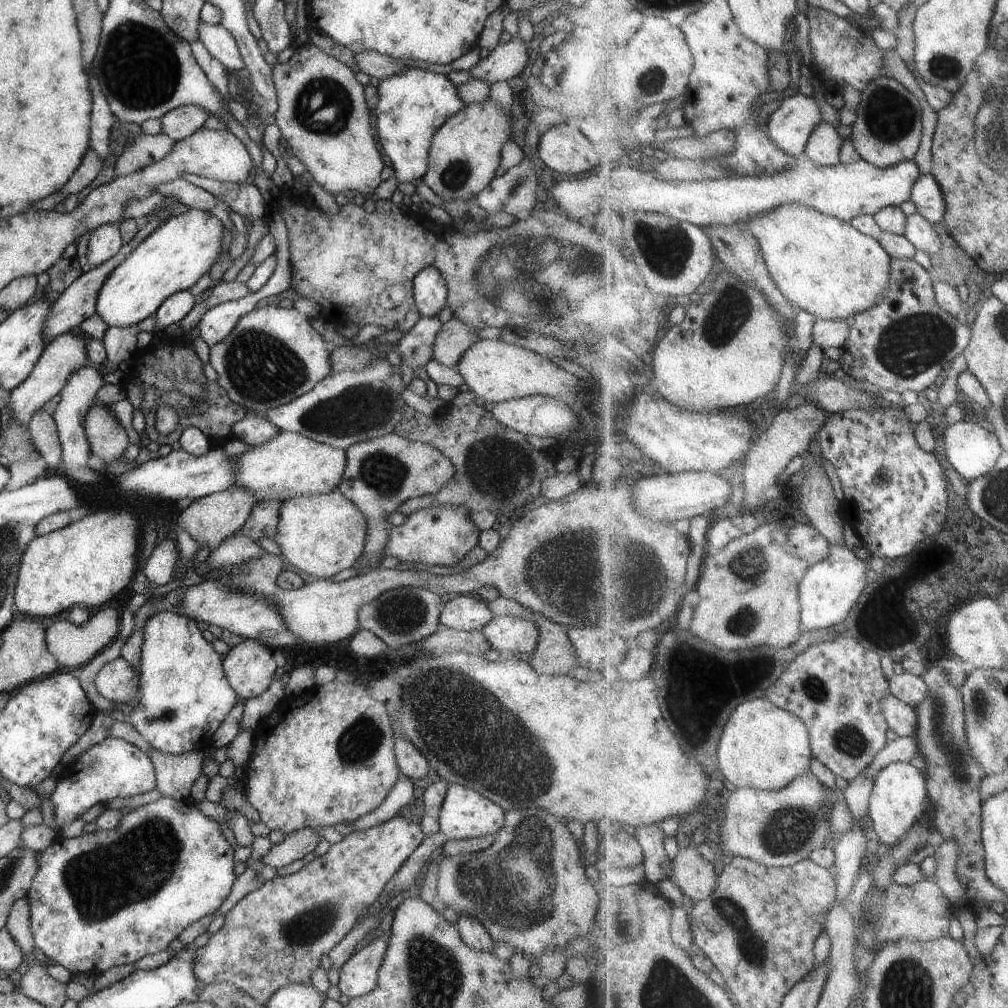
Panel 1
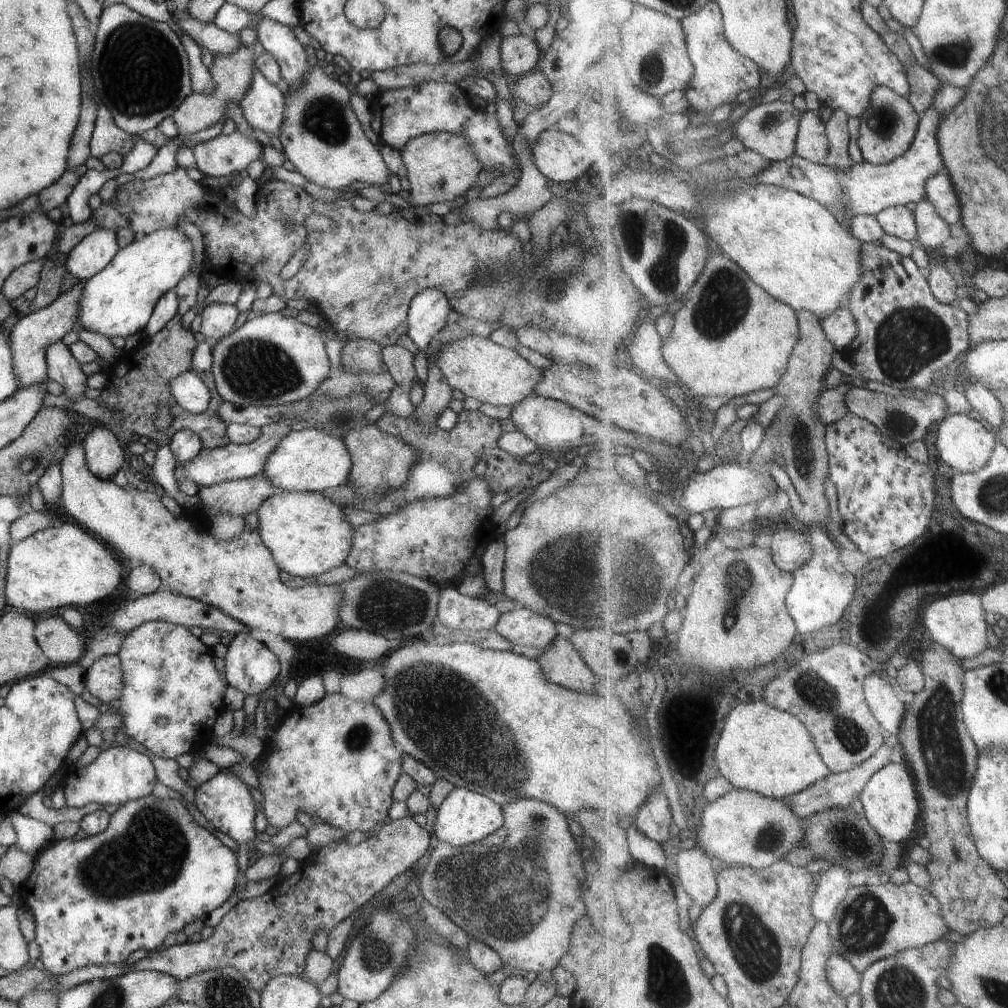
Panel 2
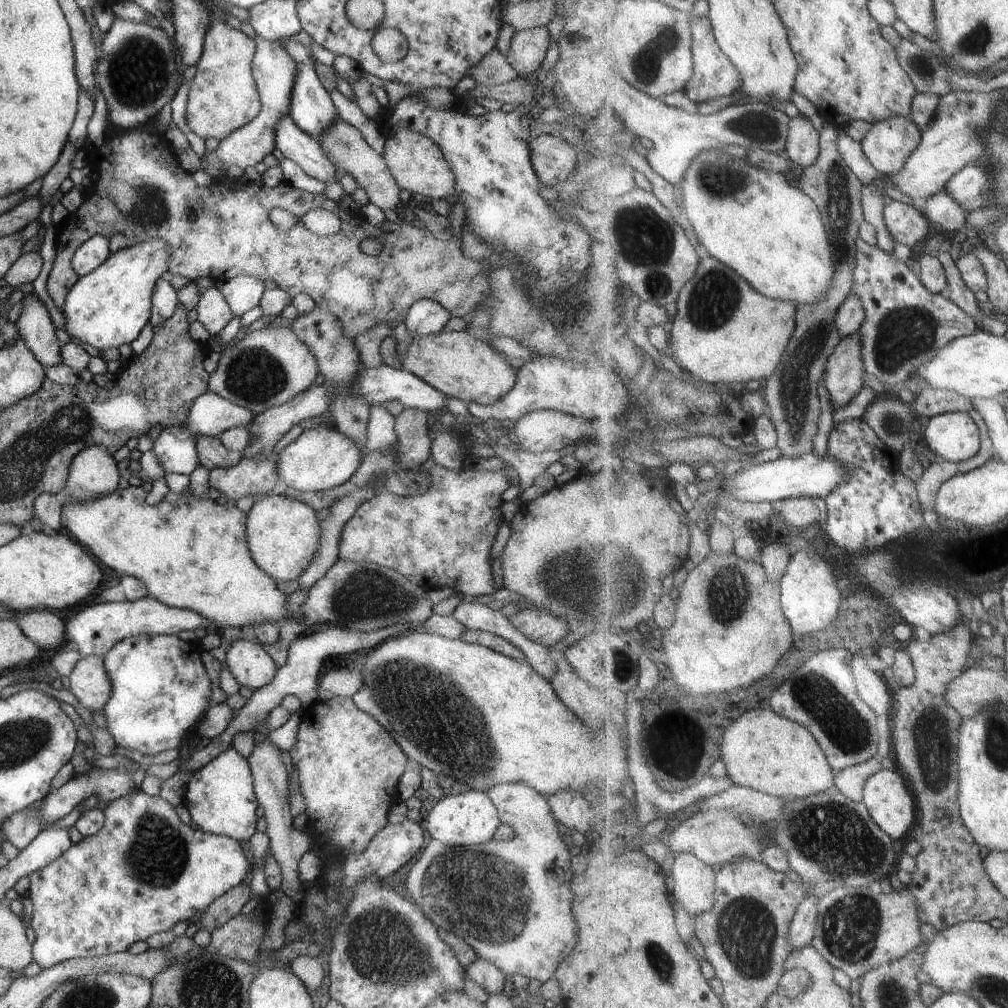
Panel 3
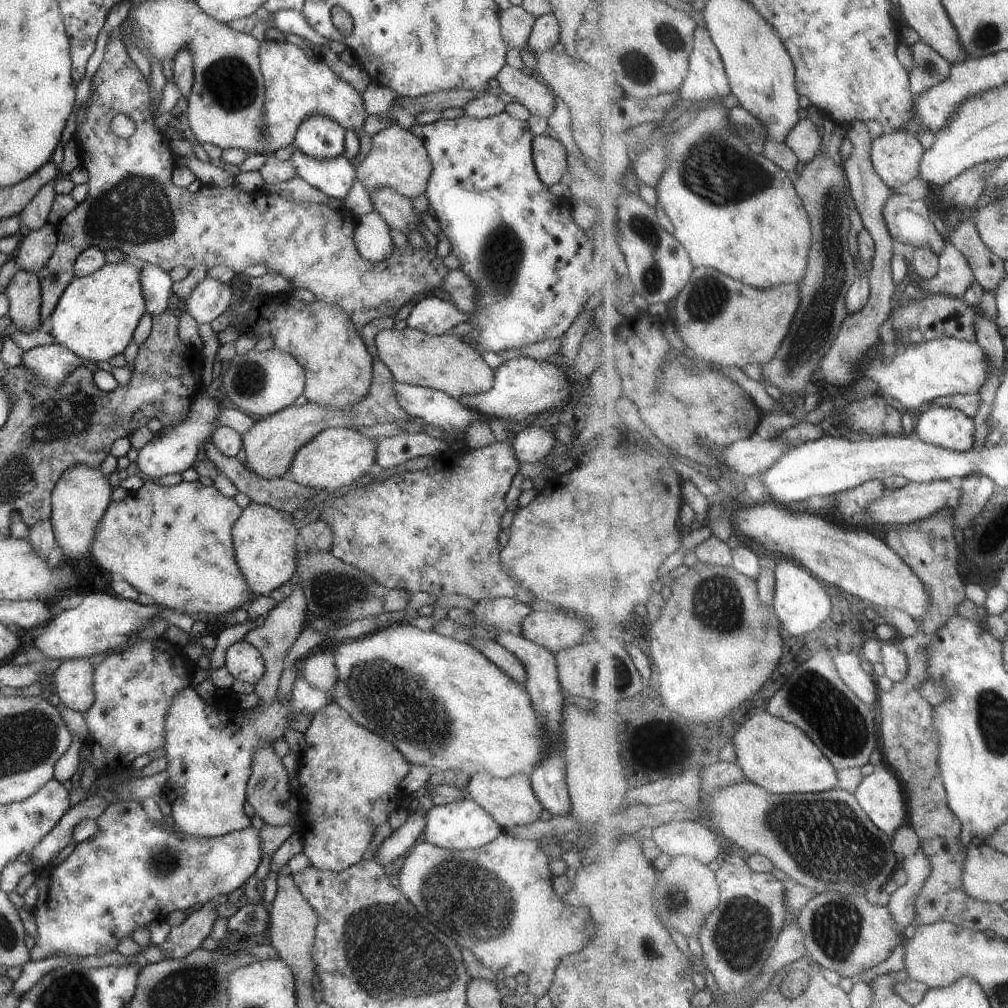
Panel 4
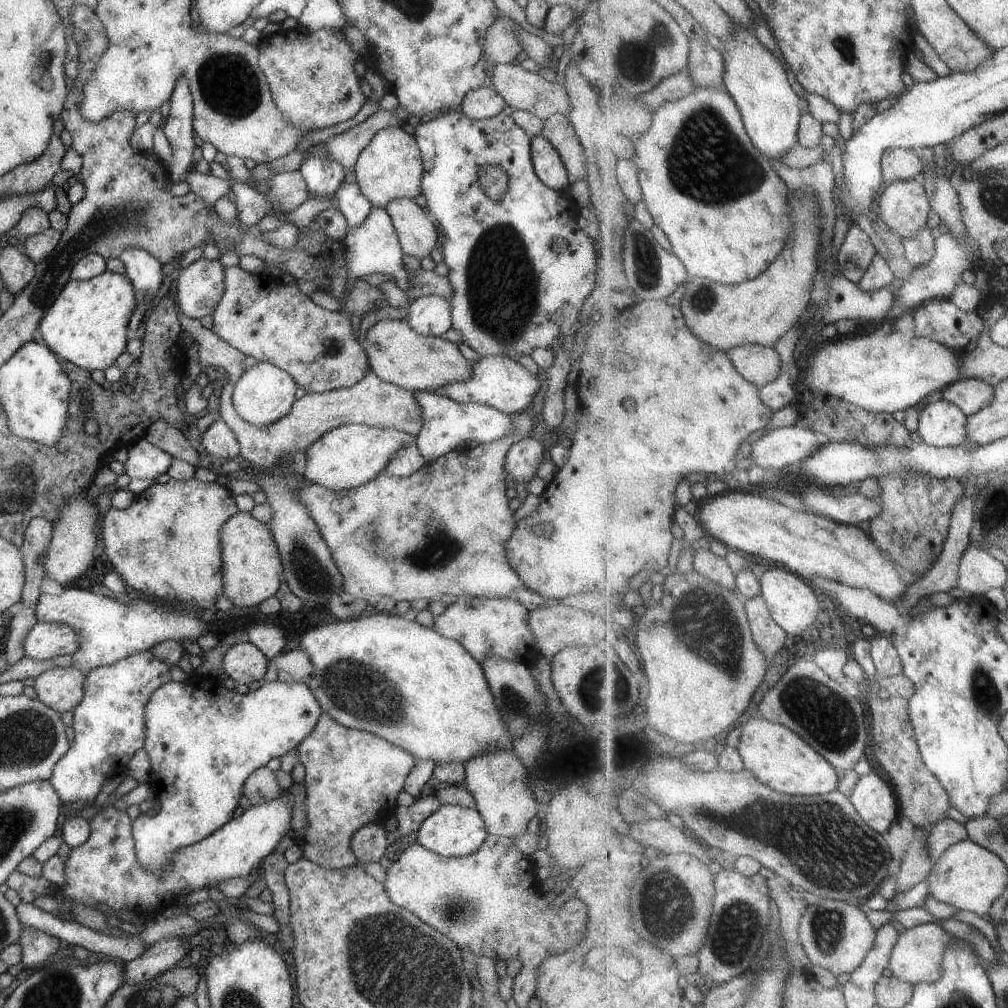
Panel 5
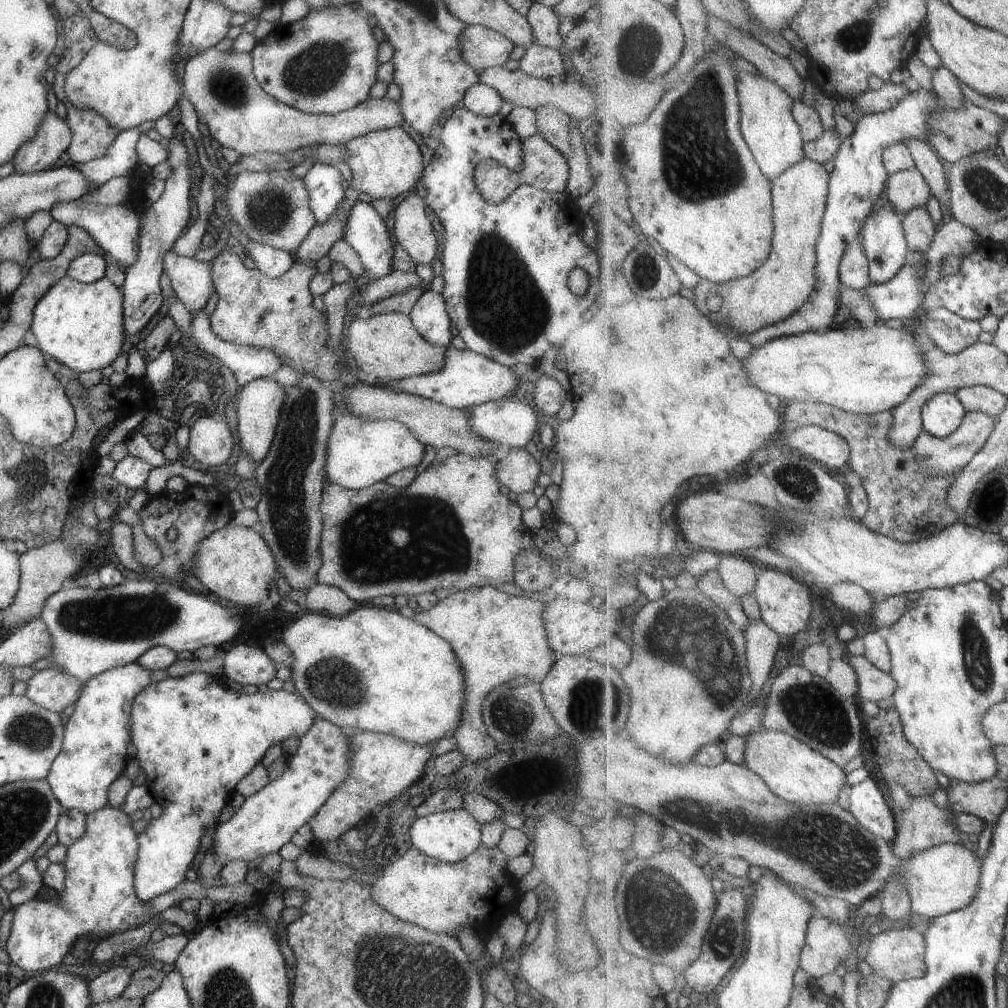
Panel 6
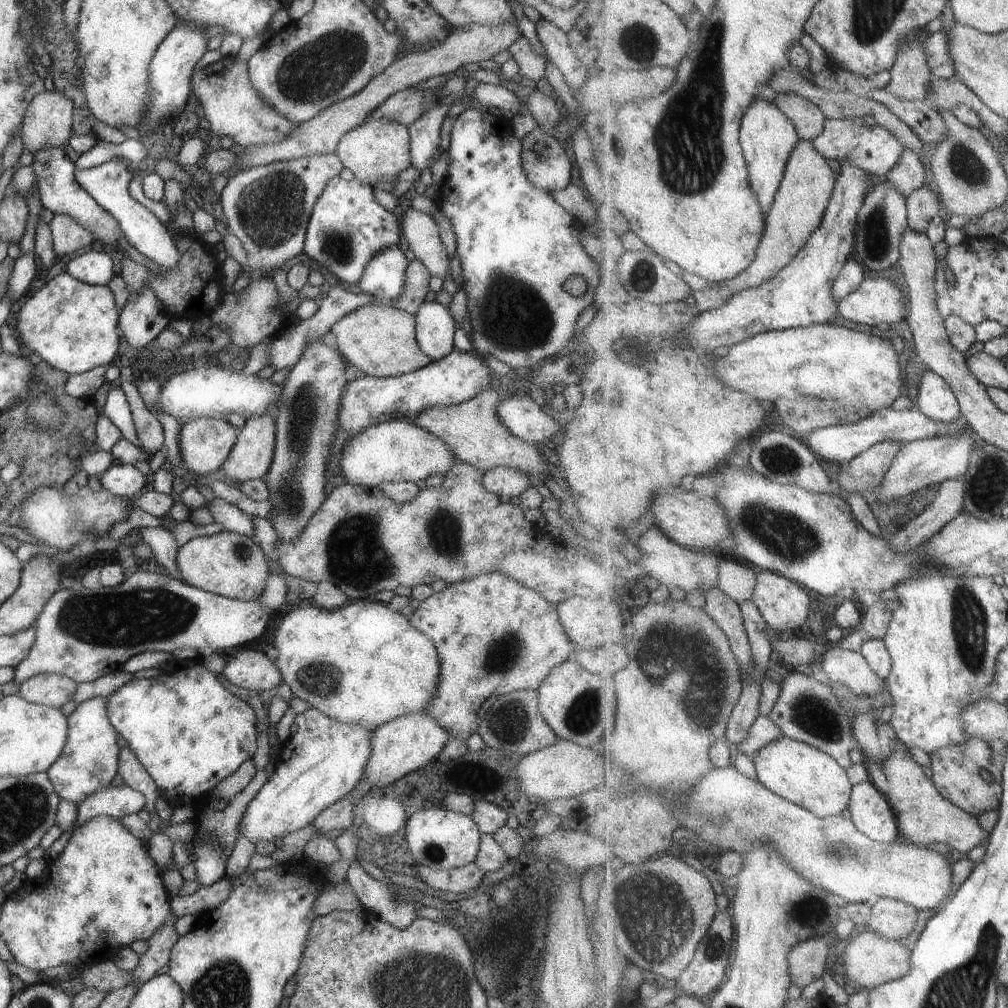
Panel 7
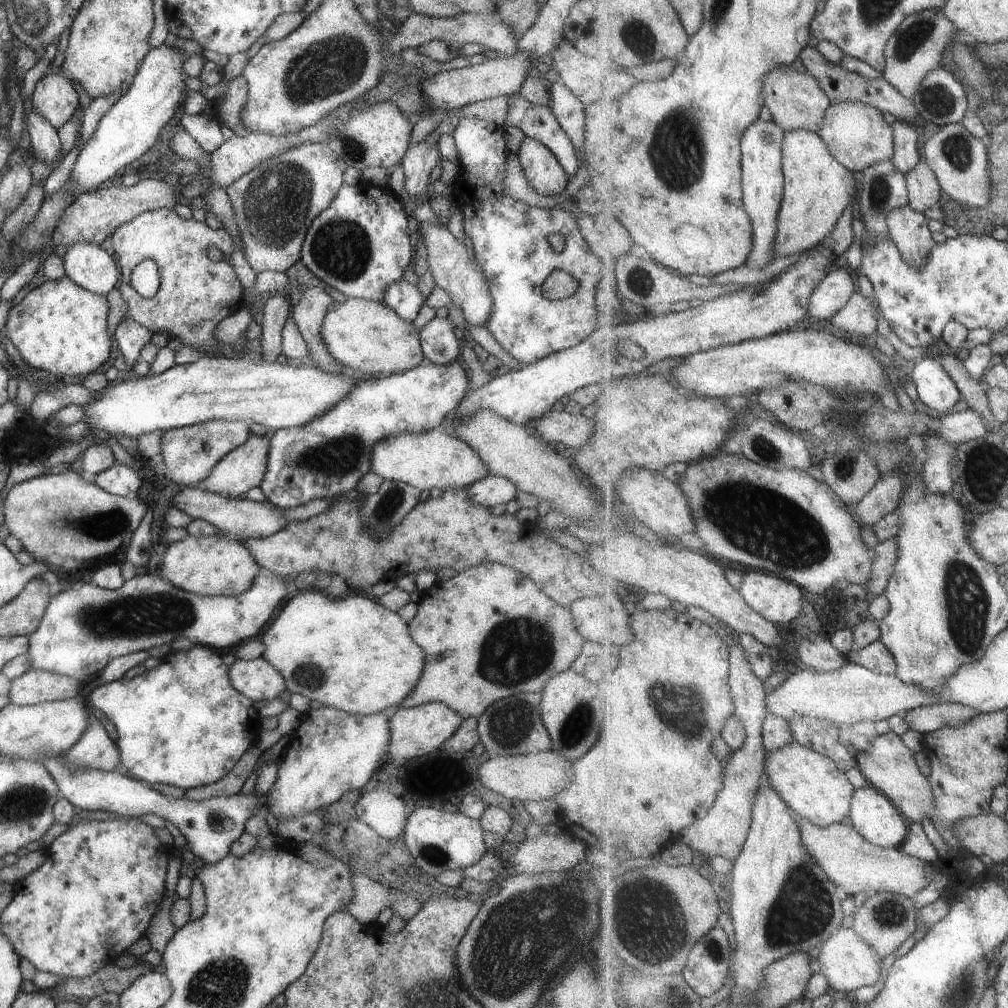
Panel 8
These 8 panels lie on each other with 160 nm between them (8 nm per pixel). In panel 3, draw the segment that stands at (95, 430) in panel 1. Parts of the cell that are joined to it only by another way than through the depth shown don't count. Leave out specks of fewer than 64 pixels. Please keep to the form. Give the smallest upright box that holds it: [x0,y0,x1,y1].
[57,445,119,504]

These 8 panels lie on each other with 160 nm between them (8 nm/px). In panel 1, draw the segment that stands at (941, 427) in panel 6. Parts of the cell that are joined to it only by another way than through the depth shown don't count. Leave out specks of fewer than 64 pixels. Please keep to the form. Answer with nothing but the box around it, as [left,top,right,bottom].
[944,421,1005,482]

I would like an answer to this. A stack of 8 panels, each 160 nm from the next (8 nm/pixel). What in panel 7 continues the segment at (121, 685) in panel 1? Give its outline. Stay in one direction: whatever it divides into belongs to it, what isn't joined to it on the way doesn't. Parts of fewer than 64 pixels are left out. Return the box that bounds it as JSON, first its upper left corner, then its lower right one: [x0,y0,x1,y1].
[16,673,75,709]

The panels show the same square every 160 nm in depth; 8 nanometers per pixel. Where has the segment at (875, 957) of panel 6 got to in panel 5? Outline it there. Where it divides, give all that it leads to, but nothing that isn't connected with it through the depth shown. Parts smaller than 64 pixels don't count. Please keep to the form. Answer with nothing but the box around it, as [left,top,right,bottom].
[888,923,954,986]

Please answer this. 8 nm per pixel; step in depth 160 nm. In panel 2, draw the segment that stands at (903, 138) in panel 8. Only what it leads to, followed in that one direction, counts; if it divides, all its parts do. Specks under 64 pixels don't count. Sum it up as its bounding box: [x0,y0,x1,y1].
[876,205,919,244]

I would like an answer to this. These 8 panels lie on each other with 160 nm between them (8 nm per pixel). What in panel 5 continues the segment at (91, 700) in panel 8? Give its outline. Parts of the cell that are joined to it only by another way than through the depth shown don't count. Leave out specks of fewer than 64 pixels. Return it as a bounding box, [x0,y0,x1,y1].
[132,674,321,873]

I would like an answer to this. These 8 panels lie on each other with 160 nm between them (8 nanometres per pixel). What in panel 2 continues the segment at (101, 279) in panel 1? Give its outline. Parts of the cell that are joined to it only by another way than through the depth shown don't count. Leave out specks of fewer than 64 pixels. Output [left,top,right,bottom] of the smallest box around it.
[9,279,85,387]

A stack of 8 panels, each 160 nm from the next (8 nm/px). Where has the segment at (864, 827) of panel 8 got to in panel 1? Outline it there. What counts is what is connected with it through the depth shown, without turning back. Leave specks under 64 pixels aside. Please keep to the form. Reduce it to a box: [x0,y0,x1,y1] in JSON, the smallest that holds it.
[868,761,929,845]

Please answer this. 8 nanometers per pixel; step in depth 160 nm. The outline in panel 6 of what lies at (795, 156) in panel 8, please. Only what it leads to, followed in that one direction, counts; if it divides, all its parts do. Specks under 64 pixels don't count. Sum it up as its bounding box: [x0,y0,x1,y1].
[692,159,830,337]

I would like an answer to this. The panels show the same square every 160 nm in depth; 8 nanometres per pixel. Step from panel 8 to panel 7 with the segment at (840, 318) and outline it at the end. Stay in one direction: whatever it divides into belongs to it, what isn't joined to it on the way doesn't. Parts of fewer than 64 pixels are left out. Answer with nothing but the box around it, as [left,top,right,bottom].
[838,275,909,326]

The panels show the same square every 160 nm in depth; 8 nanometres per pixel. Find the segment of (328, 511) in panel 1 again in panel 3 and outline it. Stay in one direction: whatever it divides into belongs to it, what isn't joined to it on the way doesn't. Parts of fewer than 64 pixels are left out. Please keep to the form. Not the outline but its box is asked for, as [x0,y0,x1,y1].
[245,493,319,582]

